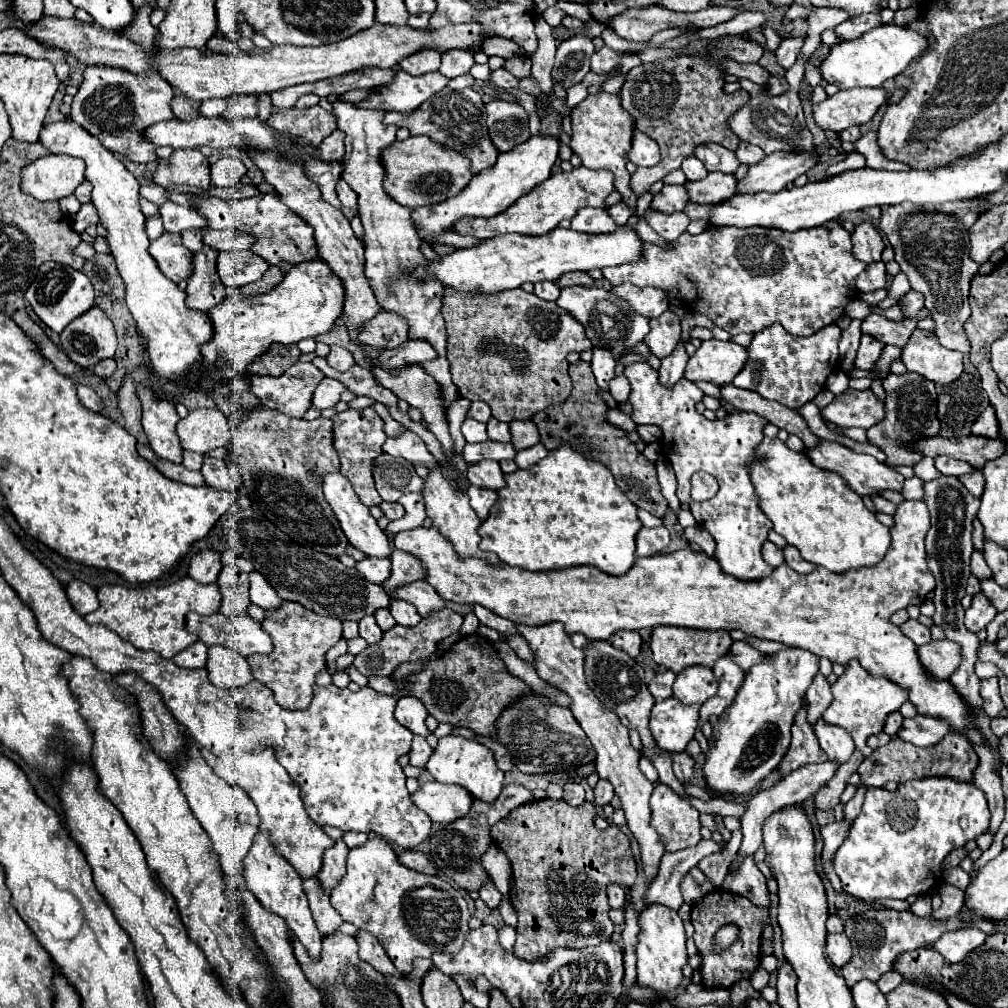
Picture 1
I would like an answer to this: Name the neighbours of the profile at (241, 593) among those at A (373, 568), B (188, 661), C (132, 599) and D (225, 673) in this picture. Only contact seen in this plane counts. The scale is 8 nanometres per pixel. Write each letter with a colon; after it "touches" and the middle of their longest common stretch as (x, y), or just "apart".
A: apart
B: apart
C: touches (220, 595)
D: apart

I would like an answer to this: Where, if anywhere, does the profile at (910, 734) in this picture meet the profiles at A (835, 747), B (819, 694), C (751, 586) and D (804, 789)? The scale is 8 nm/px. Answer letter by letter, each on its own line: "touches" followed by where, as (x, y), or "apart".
A: apart
B: apart
C: touches (939, 719)
D: apart

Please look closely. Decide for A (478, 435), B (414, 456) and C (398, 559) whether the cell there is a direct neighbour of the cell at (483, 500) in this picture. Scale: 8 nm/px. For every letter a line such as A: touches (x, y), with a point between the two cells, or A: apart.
A: apart
B: apart
C: apart

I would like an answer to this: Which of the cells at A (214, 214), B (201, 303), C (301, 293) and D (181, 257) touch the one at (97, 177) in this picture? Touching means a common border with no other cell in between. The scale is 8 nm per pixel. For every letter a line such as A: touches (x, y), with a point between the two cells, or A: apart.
A: apart
B: touches (192, 307)
C: touches (207, 343)
D: touches (159, 267)

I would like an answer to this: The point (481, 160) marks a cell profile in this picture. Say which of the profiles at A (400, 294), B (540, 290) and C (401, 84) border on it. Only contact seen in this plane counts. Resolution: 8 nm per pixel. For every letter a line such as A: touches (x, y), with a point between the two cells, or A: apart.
A: touches (388, 123)
B: apart
C: touches (418, 105)

